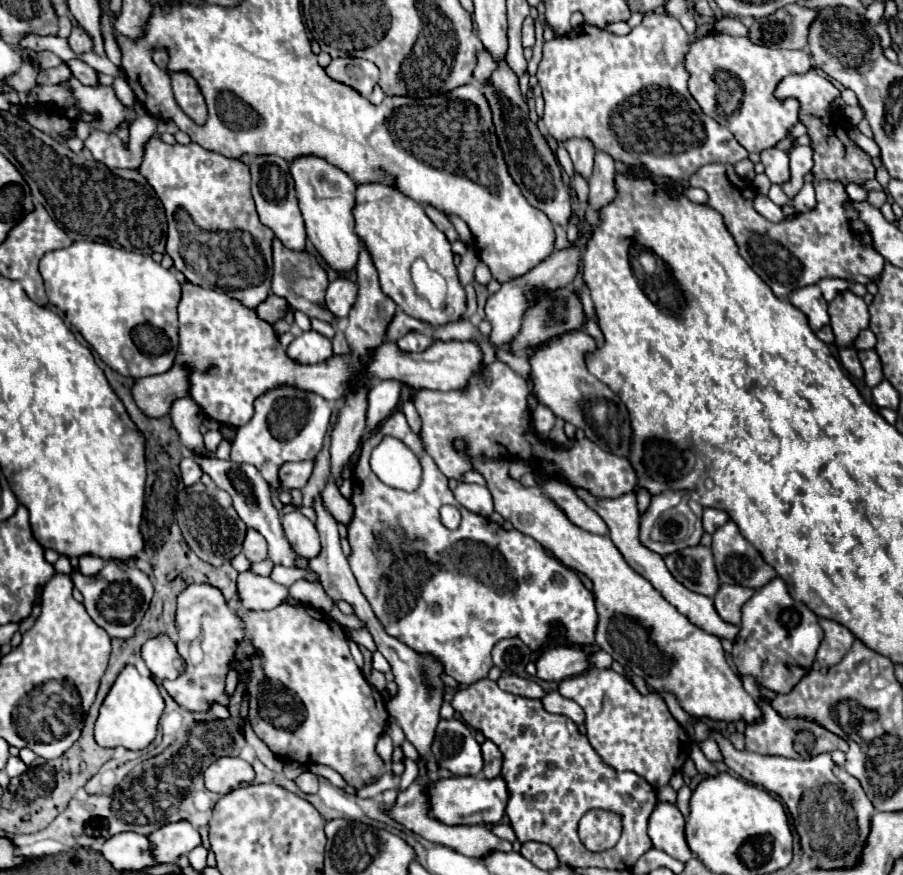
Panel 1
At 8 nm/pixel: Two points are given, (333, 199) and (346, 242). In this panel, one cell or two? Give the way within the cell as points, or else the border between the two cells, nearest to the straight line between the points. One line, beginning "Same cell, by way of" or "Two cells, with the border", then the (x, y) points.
Same cell, by way of (342, 221)

